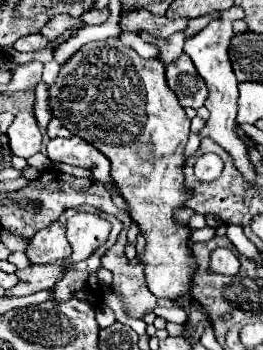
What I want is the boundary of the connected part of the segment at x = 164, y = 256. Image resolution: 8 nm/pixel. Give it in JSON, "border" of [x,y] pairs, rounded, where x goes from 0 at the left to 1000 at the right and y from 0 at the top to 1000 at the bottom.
{"border":[[[430,106],[430,111],[399,111],[399,117],[354,117],[354,123],[331,123],[316,129],[293,151],[270,157],[270,169],[232,186],[224,209],[217,209],[217,226],[186,243],[186,311],[202,323],[202,334],[217,334],[240,363],[255,363],[270,380],[285,374],[293,391],[323,397],[331,409],[346,409],[361,426],[376,426],[414,460],[422,460],[422,517],[430,529],[445,534],[452,557],[483,574],[483,591],[490,591],[490,614],[498,626],[521,637],[529,649],[529,666],[544,666],[551,677],[551,711],[544,723],[529,729],[529,751],[551,757],[551,803],[559,803],[559,820],[567,831],[589,843],[589,849],[627,849],[627,854],[650,854],[650,860],[673,860],[703,843],[726,843],[734,837],[734,791],[741,791],[741,774],[749,774],[749,746],[734,734],[734,717],[726,717],[726,654],[711,643],[696,643],[688,631],[673,631],[658,620],[658,603],[665,597],[688,597],[703,591],[703,574],[726,563],[719,540],[703,540],[703,494],[696,494],[696,477],[703,477],[703,409],[711,409],[711,391],[719,391],[719,334],[703,329],[703,311],[681,300],[673,289],[673,271],[635,249],[635,229],[627,217],[627,186],[612,180],[601,166],[536,169],[498,134],[483,134],[452,106]]]}

